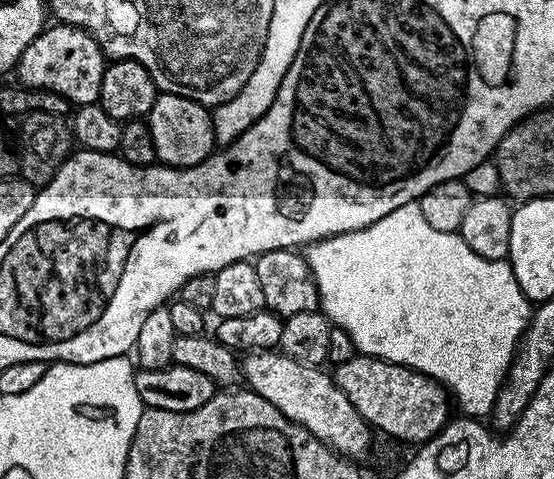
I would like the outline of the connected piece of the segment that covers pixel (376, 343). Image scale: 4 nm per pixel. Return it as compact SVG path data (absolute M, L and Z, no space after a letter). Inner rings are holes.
M419 204L403 205L398 211L390 211L378 223L370 223L370 227L362 227L358 231L339 233L333 237L324 237L320 241L313 241L307 246L306 256L310 267L314 271L314 279L318 283L320 292L320 309L325 317L332 322L337 329L344 329L350 339L358 342L358 349L365 357L377 357L390 363L405 365L411 369L417 369L428 377L433 377L440 382L449 394L461 405L463 412L473 419L484 419L489 416L496 402L498 391L502 387L505 377L508 376L508 368L512 366L512 356L516 353L516 346L528 328L528 322L532 320L533 306L528 296L518 287L518 279L514 279L514 271L507 260L491 261L482 259L482 255L474 255L470 247L461 239L459 233L443 233L430 227L422 215Z

